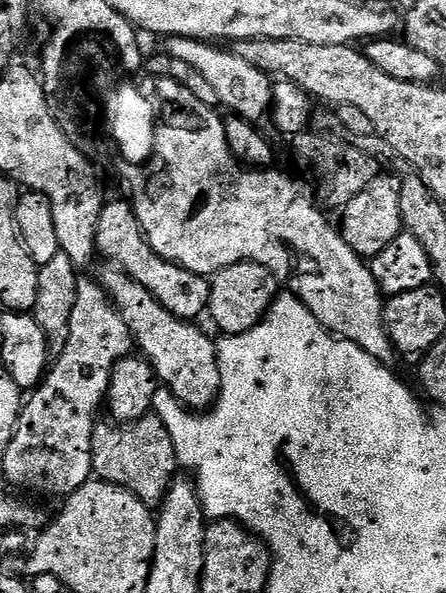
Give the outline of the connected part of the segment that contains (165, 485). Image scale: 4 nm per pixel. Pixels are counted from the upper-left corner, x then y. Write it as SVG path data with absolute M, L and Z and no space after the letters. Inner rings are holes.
M148 415L137 421L103 424L96 424L93 433L92 474L98 480L125 487L146 505L162 506L171 485L177 480L175 472L181 469L165 423L157 416Z

